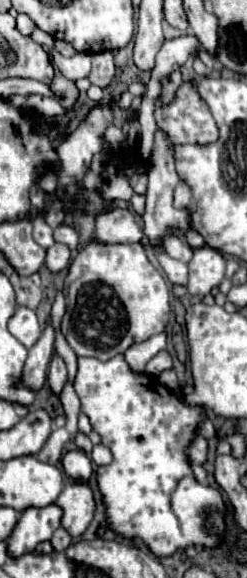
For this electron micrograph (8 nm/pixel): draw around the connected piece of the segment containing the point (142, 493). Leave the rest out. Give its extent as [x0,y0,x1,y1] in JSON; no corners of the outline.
[73,355,227,555]

